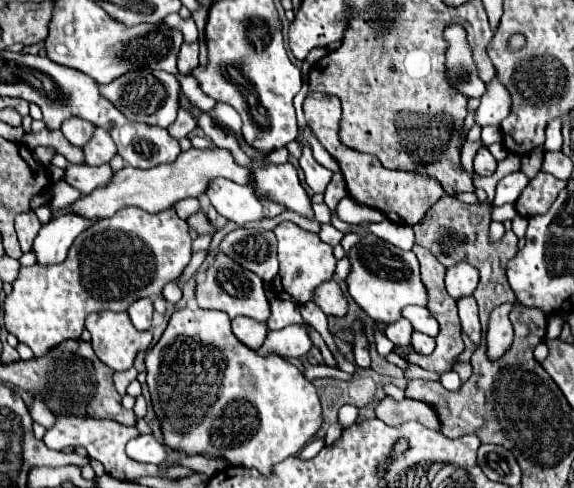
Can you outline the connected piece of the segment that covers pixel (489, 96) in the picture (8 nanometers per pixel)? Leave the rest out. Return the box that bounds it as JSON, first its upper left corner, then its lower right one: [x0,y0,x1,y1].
[475,79,511,127]

